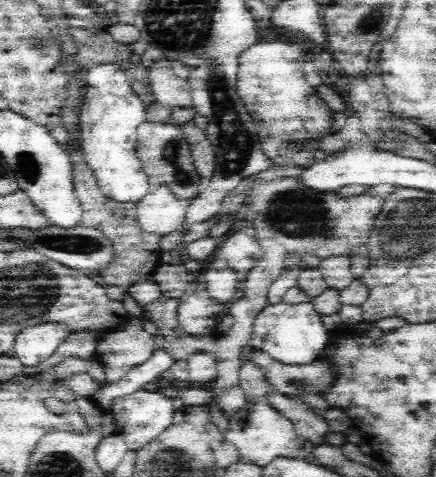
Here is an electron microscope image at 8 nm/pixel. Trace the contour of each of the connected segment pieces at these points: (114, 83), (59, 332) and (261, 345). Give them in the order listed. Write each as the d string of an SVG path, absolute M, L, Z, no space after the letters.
M102 64L88 72L86 102L80 114L80 134L86 162L90 164L96 184L108 200L138 204L150 194L150 178L142 168L140 156L136 154L138 128L146 122L146 106L140 96L132 90L132 84L118 66Z
M40 322L34 326L26 326L16 336L12 356L16 356L24 368L36 368L54 354L66 334L66 326L56 322Z
M280 302L274 306L266 306L256 316L250 348L266 352L270 358L274 358L282 364L310 366L312 362L316 362L318 358L322 358L326 354L328 338L332 338L332 332L328 328L324 328L322 314L316 312L312 302L304 302L304 304Z

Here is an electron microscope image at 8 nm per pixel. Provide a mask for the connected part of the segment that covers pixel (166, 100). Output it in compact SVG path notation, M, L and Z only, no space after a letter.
M170 60L154 62L148 68L148 82L150 82L154 98L162 106L170 106L172 110L180 108L180 106L188 106L188 108L194 106L194 102L190 98L192 88L188 86L188 80L182 80L174 74Z

